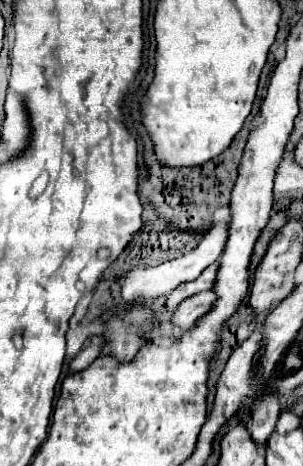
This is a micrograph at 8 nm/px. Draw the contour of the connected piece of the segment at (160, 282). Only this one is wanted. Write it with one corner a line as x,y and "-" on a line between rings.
217,223
207,235
201,237
199,245
185,257
173,259
173,261
165,261
157,267
147,267
147,269
135,269
125,273
123,277
119,277
119,285
121,285
121,293
123,293
123,301
135,301
141,297
159,297
159,295
167,295
171,293
175,287
179,287
181,283
193,281
197,279
205,267
209,267
211,263
215,263
221,257
221,251
225,249
225,239
227,239
227,227
229,223

